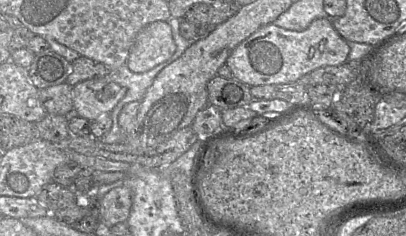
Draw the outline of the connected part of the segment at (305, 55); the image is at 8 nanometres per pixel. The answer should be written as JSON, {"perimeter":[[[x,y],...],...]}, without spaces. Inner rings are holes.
{"perimeter":[[[329,18],[312,21],[307,29],[297,32],[269,24],[242,41],[229,55],[226,64],[238,81],[252,87],[286,84],[304,78],[324,66],[341,65],[348,60],[350,47]]]}

